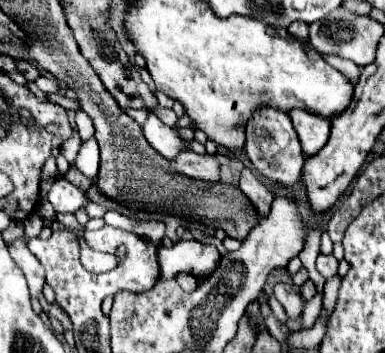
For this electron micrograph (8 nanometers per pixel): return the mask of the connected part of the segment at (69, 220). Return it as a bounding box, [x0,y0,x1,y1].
[57,214,83,233]

